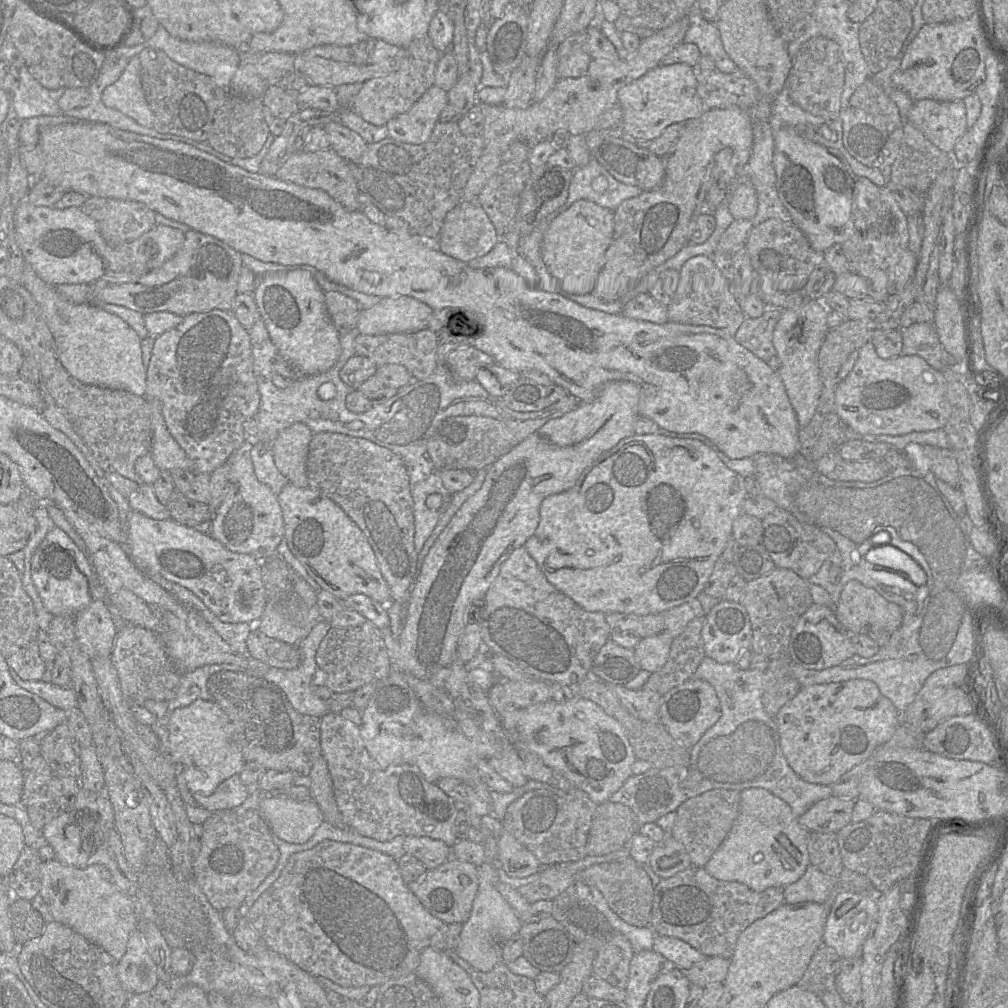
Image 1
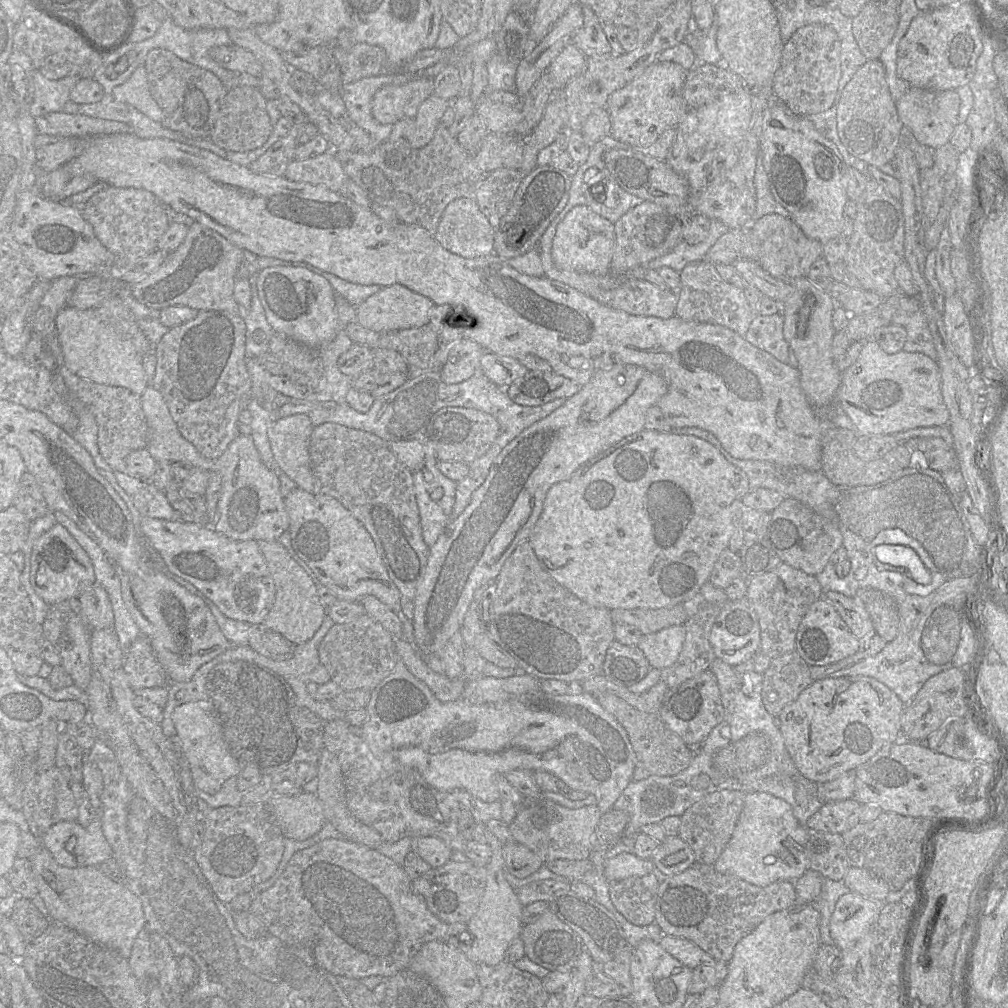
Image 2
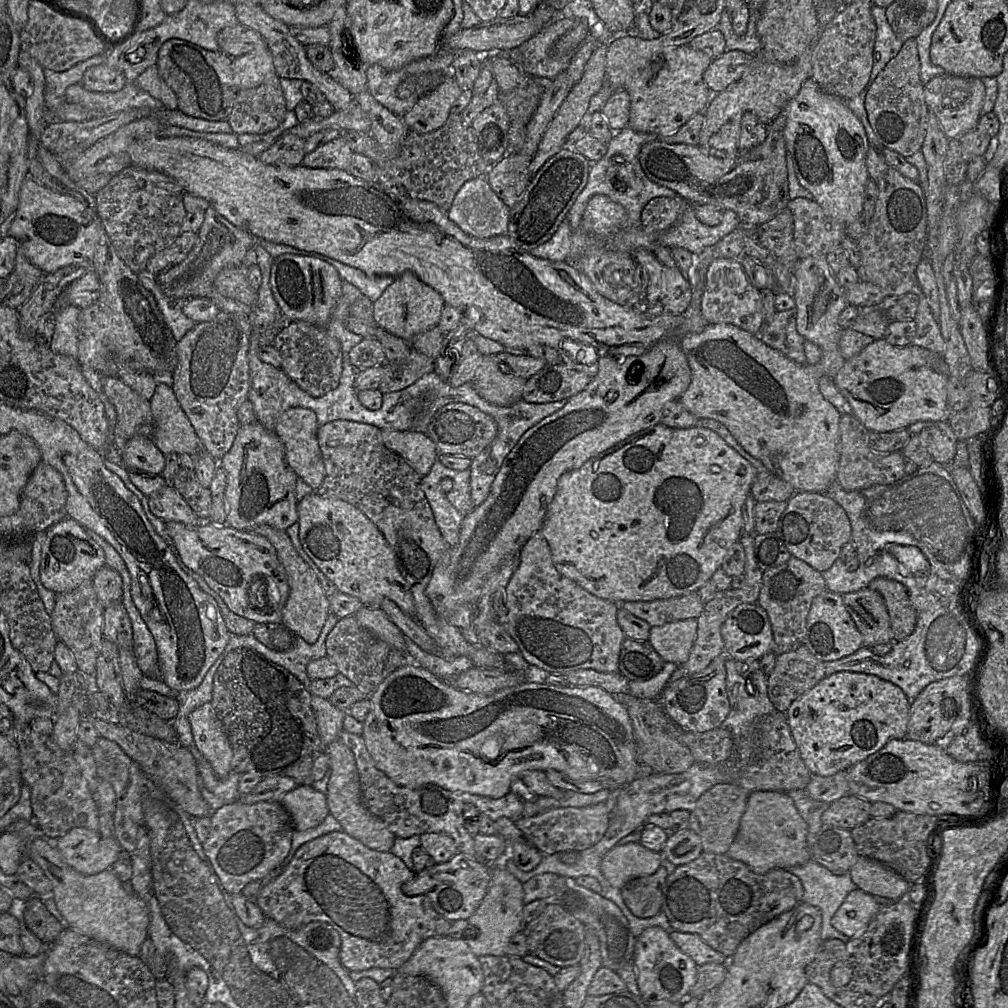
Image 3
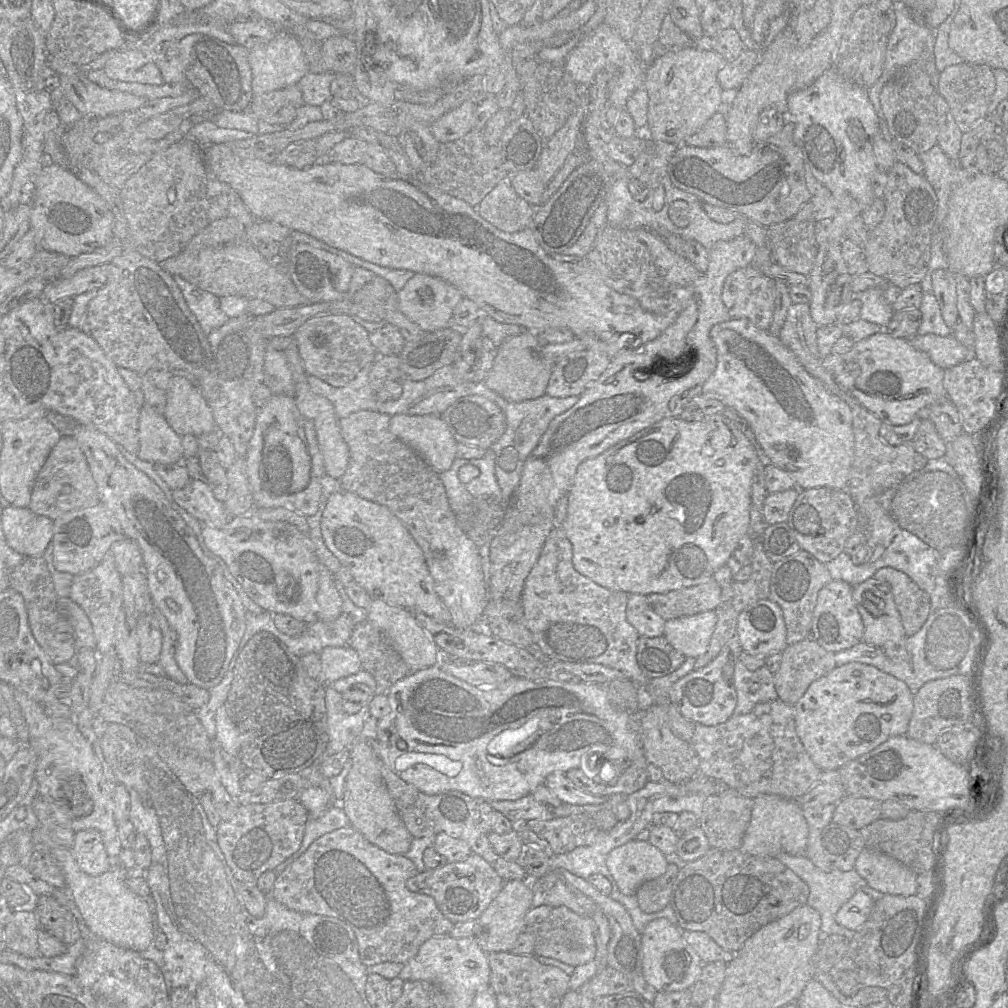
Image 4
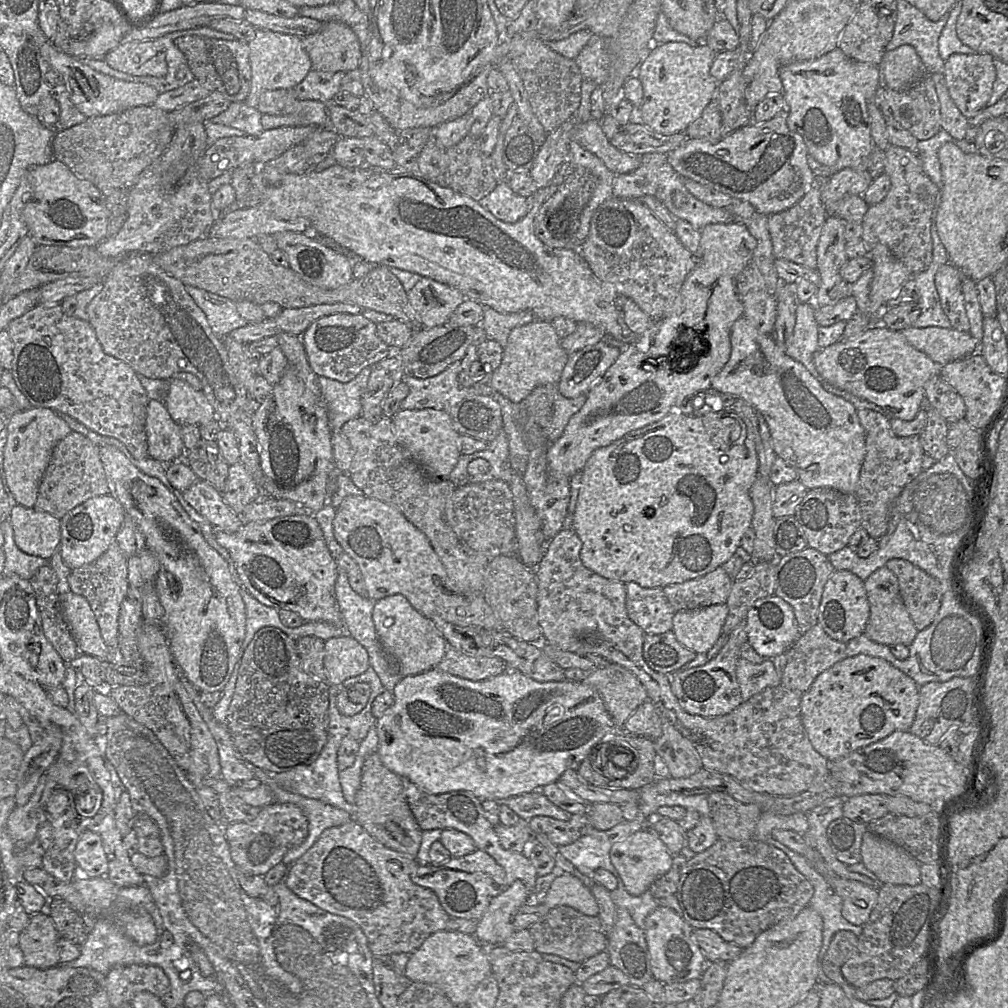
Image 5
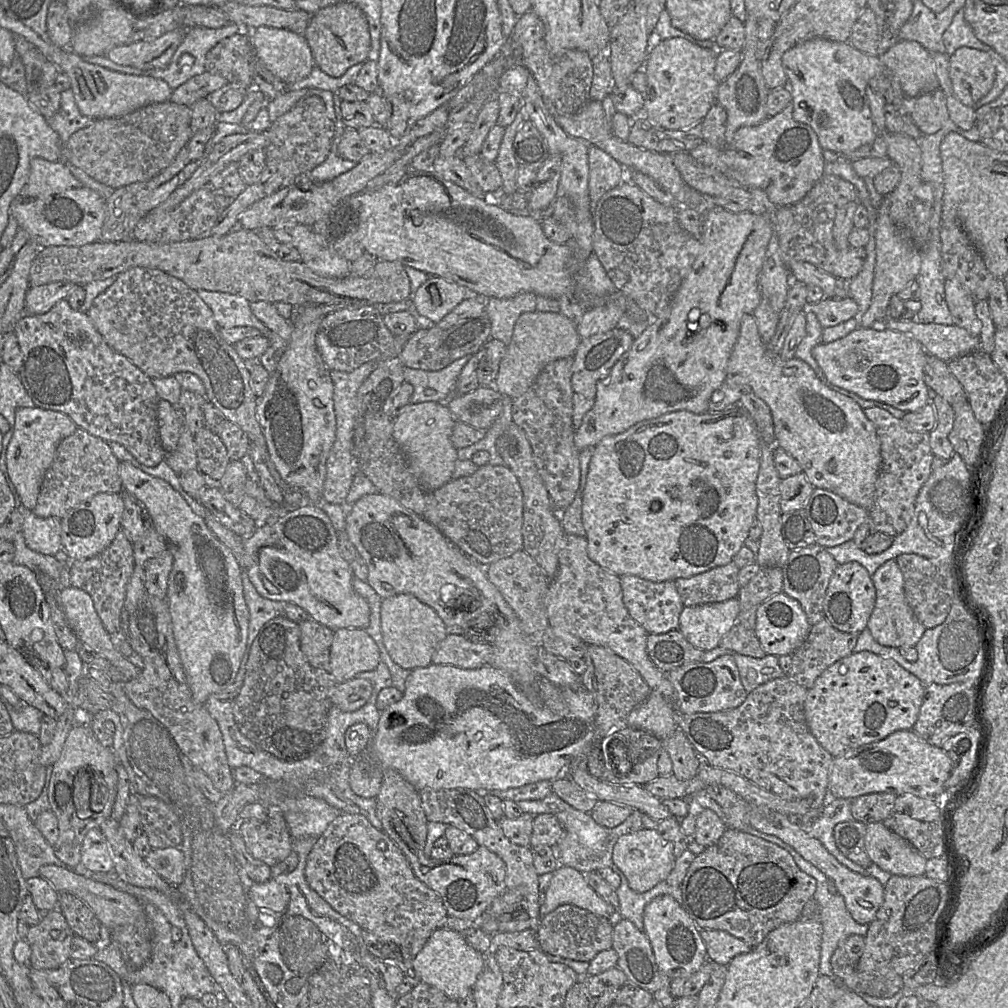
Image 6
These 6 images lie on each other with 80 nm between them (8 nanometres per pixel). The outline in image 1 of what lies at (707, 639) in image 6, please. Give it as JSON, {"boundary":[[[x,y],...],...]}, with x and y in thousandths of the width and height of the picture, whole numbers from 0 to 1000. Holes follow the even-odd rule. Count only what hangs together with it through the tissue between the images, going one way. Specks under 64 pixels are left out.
{"boundary":[[[659,625],[651,630],[635,634],[628,644],[635,665],[646,669],[655,665],[663,654],[668,634]]]}

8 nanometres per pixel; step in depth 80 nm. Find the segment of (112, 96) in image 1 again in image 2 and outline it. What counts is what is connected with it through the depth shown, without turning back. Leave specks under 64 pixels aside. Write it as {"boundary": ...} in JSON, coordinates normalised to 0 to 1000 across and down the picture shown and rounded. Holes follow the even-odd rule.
{"boundary":[[[143,64],[134,68],[129,77],[111,89],[112,96],[132,105],[150,119],[161,121],[162,111],[149,92]]]}

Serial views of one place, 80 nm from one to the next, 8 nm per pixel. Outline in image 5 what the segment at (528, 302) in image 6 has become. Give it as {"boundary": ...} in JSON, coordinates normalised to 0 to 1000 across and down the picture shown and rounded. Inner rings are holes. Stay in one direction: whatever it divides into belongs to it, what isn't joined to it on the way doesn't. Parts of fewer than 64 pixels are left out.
{"boundary":[[[481,306],[476,323],[481,329],[482,336],[490,337],[501,344],[509,326],[530,317],[531,313],[525,309],[496,311],[488,306]]]}

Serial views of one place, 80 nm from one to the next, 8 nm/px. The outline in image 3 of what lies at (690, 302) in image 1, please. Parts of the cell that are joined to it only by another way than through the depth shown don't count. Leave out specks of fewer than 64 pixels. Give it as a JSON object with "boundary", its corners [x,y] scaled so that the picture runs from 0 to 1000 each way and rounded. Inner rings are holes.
{"boundary":[[[714,256],[705,261],[695,295],[695,313],[701,320],[727,321],[746,331],[758,322],[755,290],[745,282],[733,259]]]}

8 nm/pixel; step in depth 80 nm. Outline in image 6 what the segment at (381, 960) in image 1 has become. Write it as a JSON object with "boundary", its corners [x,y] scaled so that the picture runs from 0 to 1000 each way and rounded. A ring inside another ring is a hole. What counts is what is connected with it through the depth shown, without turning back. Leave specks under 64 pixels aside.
{"boundary":[[[339,807],[325,818],[305,850],[303,870],[333,905],[368,926],[374,933],[371,938],[391,936],[407,943],[412,935],[424,934],[432,923],[439,920],[444,910],[437,889],[412,869],[400,845],[358,808]]]}

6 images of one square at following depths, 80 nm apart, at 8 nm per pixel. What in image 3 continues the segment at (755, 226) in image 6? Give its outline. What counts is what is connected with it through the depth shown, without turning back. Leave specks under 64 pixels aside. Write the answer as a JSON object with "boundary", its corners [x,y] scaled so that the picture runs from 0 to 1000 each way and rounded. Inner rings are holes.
{"boundary":[[[737,224],[732,225],[709,243],[700,245],[694,252],[689,253],[688,264],[682,270],[687,285],[687,297],[679,311],[675,327],[670,330],[671,334],[658,335],[634,352],[595,355],[593,369],[583,383],[564,395],[558,406],[523,427],[504,449],[491,470],[485,491],[460,512],[454,539],[439,551],[423,582],[422,589],[438,615],[443,615],[444,610],[454,602],[470,600],[475,596],[487,567],[502,554],[514,550],[519,540],[536,527],[553,488],[554,477],[560,469],[573,465],[581,457],[592,453],[623,434],[655,420],[658,413],[670,407],[670,400],[675,398],[686,380],[686,367],[673,334],[680,330],[694,329],[701,323],[702,320],[695,313],[695,295],[702,266],[709,257],[733,259],[739,253],[736,227]]]}

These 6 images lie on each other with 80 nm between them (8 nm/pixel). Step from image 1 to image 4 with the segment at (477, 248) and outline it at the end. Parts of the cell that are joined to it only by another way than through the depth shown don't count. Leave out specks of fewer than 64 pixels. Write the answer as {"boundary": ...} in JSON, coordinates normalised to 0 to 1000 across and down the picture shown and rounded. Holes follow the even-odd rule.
{"boundary":[[[504,176],[495,180],[470,206],[479,217],[501,230],[514,229],[526,221],[527,205],[510,191]]]}

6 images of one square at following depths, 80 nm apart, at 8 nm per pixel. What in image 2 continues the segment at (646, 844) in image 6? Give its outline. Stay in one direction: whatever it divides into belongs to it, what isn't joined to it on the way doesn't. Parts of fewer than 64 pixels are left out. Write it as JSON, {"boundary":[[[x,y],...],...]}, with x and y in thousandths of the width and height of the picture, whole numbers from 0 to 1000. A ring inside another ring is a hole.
{"boundary":[[[618,845],[600,854],[598,868],[605,875],[628,869],[640,869],[649,862],[646,852],[637,852],[628,845]]]}

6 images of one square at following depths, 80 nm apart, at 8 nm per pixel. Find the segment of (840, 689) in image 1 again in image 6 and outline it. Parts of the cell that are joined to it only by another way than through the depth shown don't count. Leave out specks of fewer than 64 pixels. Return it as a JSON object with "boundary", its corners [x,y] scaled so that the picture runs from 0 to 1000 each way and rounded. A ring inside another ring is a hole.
{"boundary":[[[865,647],[844,648],[817,665],[801,686],[798,697],[802,722],[812,737],[826,752],[840,745],[872,736],[892,724],[905,724],[917,692],[918,680],[883,653]]]}

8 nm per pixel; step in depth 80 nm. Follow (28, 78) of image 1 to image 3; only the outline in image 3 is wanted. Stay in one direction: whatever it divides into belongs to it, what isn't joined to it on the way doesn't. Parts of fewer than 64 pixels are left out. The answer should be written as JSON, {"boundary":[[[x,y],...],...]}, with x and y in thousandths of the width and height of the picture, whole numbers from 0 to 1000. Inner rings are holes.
{"boundary":[[[106,52],[96,55],[81,63],[76,63],[67,70],[56,72],[50,69],[44,69],[45,75],[45,104],[50,110],[56,109],[64,99],[64,93],[67,86],[80,82],[85,70],[92,65],[103,63]]]}

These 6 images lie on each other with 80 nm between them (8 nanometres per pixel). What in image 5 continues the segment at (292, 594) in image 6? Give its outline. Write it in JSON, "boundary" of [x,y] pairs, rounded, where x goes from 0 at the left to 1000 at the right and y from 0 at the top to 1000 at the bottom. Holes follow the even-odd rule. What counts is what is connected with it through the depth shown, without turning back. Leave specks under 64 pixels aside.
{"boundary":[[[294,510],[265,517],[243,518],[237,526],[230,529],[215,524],[212,526],[215,539],[227,548],[233,565],[246,587],[259,599],[274,605],[294,607],[304,617],[340,619],[332,591],[335,560],[325,546],[318,523],[312,512]]]}

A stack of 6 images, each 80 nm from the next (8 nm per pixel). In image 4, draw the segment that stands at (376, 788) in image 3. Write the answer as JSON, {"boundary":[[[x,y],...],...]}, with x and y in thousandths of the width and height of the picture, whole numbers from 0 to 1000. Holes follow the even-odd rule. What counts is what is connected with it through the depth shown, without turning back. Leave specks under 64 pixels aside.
{"boundary":[[[379,760],[379,770],[384,780],[385,786],[392,797],[395,807],[410,831],[441,826],[445,829],[461,834],[467,841],[468,846],[475,848],[482,855],[484,855],[500,874],[520,873],[522,871],[522,864],[520,861],[516,859],[511,853],[504,854],[495,849],[488,841],[484,833],[484,827],[476,823],[476,807],[474,805],[473,799],[474,795],[482,794],[471,794],[455,785],[444,785],[438,788],[424,789],[417,786],[411,780],[401,776],[386,763],[381,762],[381,760]]]}

